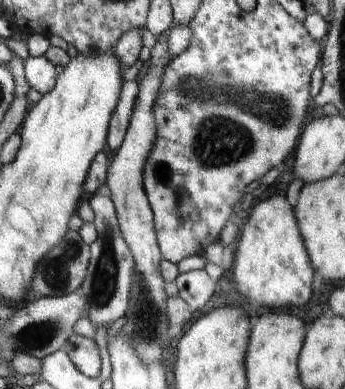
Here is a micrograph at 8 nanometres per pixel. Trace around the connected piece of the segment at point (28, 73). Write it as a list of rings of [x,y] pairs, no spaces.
[[[44,56],[29,57],[24,60],[24,75],[31,89],[39,94],[54,90],[58,82],[55,64]]]

